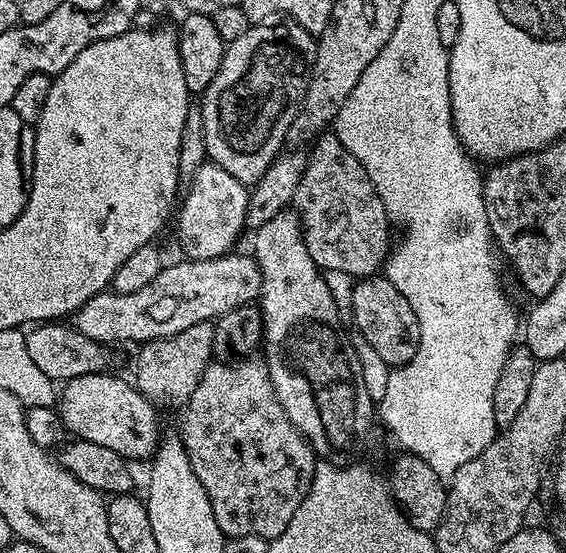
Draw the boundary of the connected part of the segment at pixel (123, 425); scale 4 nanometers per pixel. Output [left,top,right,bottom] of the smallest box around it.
[56,372,160,462]

